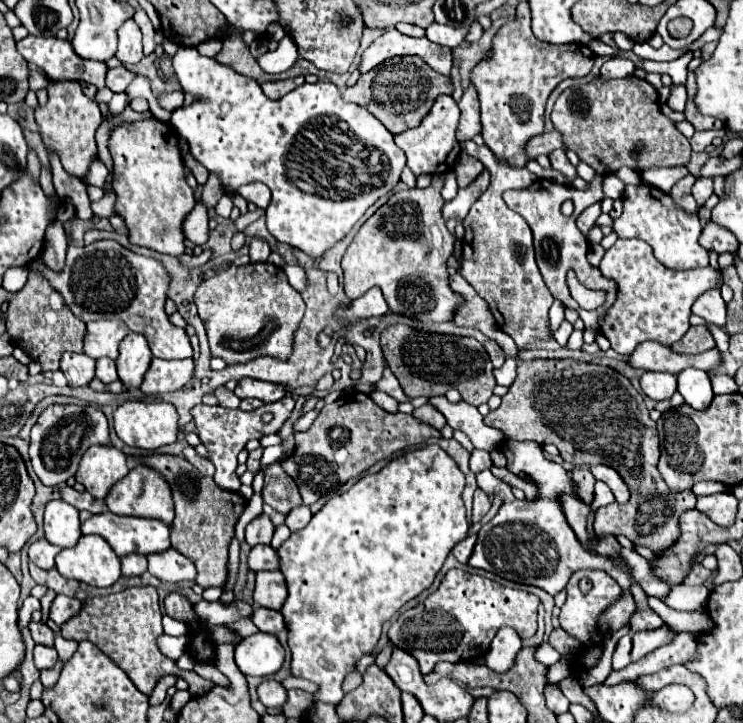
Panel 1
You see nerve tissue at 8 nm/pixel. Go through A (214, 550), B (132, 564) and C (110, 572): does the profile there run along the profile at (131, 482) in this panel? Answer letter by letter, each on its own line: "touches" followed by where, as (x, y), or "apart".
A: touches (164, 480)
B: apart
C: apart

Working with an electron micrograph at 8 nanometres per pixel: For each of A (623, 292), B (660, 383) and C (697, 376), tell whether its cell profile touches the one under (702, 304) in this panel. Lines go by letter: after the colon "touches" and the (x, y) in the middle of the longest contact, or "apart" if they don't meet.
A: touches (700, 295)
B: apart
C: apart

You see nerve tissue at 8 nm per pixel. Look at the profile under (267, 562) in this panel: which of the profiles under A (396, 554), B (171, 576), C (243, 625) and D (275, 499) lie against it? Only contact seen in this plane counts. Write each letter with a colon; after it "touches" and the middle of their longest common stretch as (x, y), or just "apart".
A: touches (278, 559)
B: apart
C: apart
D: apart

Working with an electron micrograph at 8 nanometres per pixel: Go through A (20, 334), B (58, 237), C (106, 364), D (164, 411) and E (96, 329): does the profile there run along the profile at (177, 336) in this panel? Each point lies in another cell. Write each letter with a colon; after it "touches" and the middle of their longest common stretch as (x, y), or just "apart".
A: touches (60, 295)
B: touches (60, 269)
C: apart
D: apart
E: touches (111, 319)

